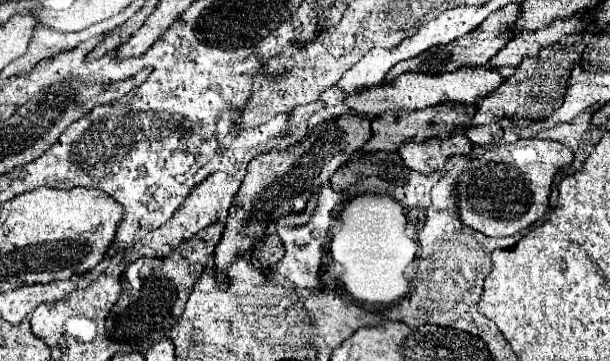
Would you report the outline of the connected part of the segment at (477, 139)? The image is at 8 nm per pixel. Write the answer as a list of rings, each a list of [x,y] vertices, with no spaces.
[[[472,126],[472,128],[466,130],[466,136],[472,138],[472,142],[478,144],[478,146],[486,146],[494,140],[492,126]]]

